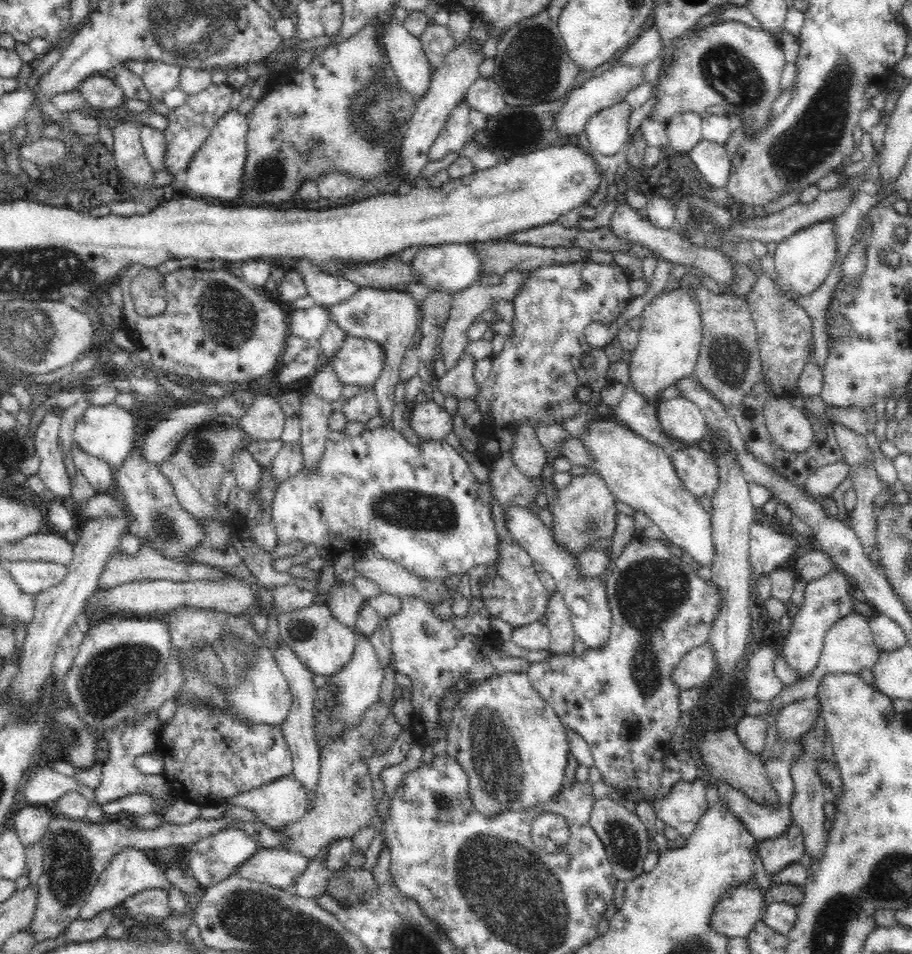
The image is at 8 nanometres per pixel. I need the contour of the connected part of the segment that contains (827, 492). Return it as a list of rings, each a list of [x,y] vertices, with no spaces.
[[[845,460],[820,466],[812,476],[808,478],[805,489],[812,497],[831,496],[836,488],[850,476],[850,467]]]

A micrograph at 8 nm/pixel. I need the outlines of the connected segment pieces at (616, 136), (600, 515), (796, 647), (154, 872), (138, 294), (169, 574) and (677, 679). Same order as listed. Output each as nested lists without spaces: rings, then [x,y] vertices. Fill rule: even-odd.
[[[624,100],[591,116],[584,128],[591,146],[589,150],[606,156],[620,152],[628,140],[628,119],[632,111]]]
[[[598,472],[572,477],[568,486],[556,490],[556,496],[552,498],[552,502],[548,502],[548,507],[553,514],[553,529],[550,530],[554,541],[573,556],[600,548],[602,538],[610,539],[615,534],[618,513],[615,498]]]
[[[832,568],[832,572],[816,578],[816,580],[807,581],[804,588],[804,602],[802,602],[799,611],[792,619],[788,636],[786,636],[781,654],[785,658],[787,665],[793,668],[799,680],[810,676],[820,660],[820,652],[824,646],[824,636],[836,620],[844,618],[847,614],[854,612],[852,607],[852,594],[844,573],[838,568]]]
[[[130,847],[122,849],[119,853],[115,854],[111,863],[102,871],[102,875],[95,888],[90,892],[86,903],[81,907],[79,919],[90,920],[102,912],[102,910],[112,910],[122,904],[127,898],[130,898],[130,896],[150,888],[164,888],[168,890],[171,909],[177,911],[182,916],[190,912],[188,911],[188,900],[186,900],[184,894],[170,884],[164,874],[164,868],[150,861],[147,852]]]
[[[143,266],[129,291],[138,315],[149,317],[164,312],[167,305],[164,277],[156,267]]]
[[[141,546],[138,553],[129,556],[120,552],[118,555],[110,556],[106,562],[100,576],[98,576],[98,586],[100,589],[109,589],[119,584],[145,581],[145,580],[171,580],[172,582],[186,582],[188,580],[220,580],[227,572],[220,568],[212,567],[203,563],[184,563],[172,561],[160,554],[157,554],[148,546]]]
[[[711,642],[686,652],[672,673],[672,683],[680,691],[702,686],[708,678],[715,678],[717,664]]]

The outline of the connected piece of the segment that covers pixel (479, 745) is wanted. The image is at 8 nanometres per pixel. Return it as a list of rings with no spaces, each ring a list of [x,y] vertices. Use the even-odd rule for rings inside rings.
[[[510,671],[492,676],[490,680],[476,683],[470,686],[466,692],[460,695],[460,699],[450,712],[450,720],[447,724],[446,740],[448,741],[447,754],[454,757],[460,767],[466,771],[468,775],[468,793],[472,799],[472,805],[483,815],[496,816],[502,811],[519,811],[535,807],[537,804],[548,802],[553,796],[556,796],[564,786],[564,768],[567,763],[567,756],[570,752],[570,745],[566,738],[566,728],[560,722],[559,716],[554,712],[554,709],[546,702],[536,689],[532,687],[527,673],[513,673]]]

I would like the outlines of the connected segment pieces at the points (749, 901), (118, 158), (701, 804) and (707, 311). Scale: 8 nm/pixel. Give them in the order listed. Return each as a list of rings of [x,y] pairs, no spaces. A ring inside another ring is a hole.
[[[756,882],[740,884],[724,892],[712,914],[712,931],[727,936],[747,938],[765,910],[765,896],[761,894]]]
[[[118,120],[112,130],[116,168],[138,188],[150,188],[155,170],[149,165],[141,145],[138,121]]]
[[[700,779],[678,781],[669,793],[653,802],[656,816],[676,828],[686,839],[694,832],[700,817],[707,811],[705,785]]]
[[[704,285],[695,289],[700,317],[702,340],[693,370],[699,383],[730,411],[738,409],[752,388],[762,382],[762,361],[758,347],[756,323],[750,315],[746,296],[732,293],[714,294]]]

